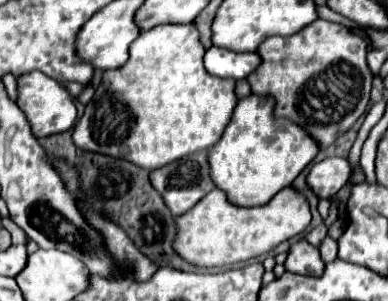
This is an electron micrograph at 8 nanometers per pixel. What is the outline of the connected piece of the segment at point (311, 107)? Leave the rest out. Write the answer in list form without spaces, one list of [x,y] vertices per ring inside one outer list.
[[[318,18],[298,34],[292,34],[288,38],[264,40],[256,52],[260,56],[260,66],[246,78],[252,94],[272,96],[276,100],[274,116],[290,118],[308,136],[316,138],[320,148],[328,148],[330,144],[334,144],[336,138],[348,132],[354,122],[366,112],[372,86],[372,74],[366,64],[366,42],[360,36],[348,32],[346,26]]]

